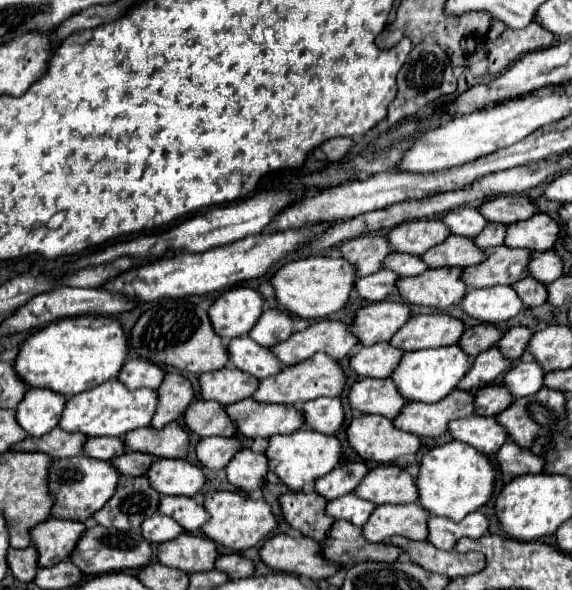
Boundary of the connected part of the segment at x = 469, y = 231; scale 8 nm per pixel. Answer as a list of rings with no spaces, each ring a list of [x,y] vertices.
[[[459,207],[449,211],[443,217],[443,223],[451,227],[453,235],[467,235],[467,237],[477,237],[489,223],[487,217],[479,211],[479,207]]]

